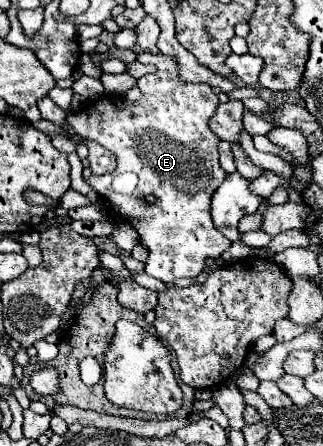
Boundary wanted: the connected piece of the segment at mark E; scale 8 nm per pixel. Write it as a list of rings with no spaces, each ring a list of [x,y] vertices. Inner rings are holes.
[[[139,52],[137,60],[141,64],[155,66],[153,72],[139,78],[141,100],[129,102],[123,96],[101,96],[89,104],[85,104],[79,112],[67,114],[67,124],[71,130],[81,138],[93,138],[103,148],[115,154],[117,168],[111,174],[95,176],[91,174],[85,182],[95,188],[95,192],[107,202],[107,206],[117,214],[117,222],[129,222],[139,238],[141,244],[149,250],[145,272],[159,278],[167,286],[173,284],[177,278],[185,276],[199,276],[205,268],[205,258],[219,258],[229,246],[227,240],[211,222],[211,196],[225,180],[228,173],[220,169],[219,152],[217,144],[219,138],[209,128],[209,118],[213,116],[219,100],[213,88],[205,82],[183,82],[179,78],[177,60],[165,54],[151,54]],[[153,194],[155,202],[145,202],[145,196]]]

